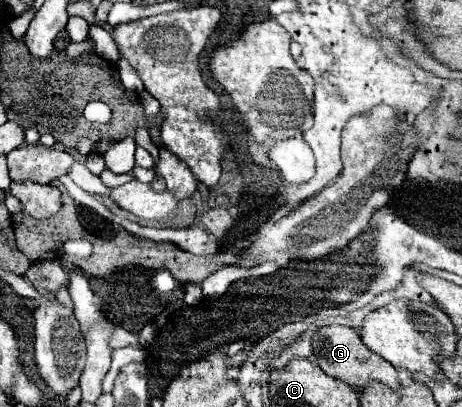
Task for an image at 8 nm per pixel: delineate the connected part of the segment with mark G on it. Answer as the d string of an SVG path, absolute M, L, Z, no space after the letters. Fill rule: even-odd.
M330 324L330 326L322 326L314 332L312 336L312 348L314 348L314 356L318 366L334 378L344 380L346 384L354 386L356 390L360 390L364 384L368 384L370 380L380 380L382 384L390 386L390 388L398 388L398 376L392 364L388 364L388 360L382 360L382 356L378 356L376 352L368 350L362 342L362 338L358 336L358 332L354 328L348 326L340 326L340 324Z

